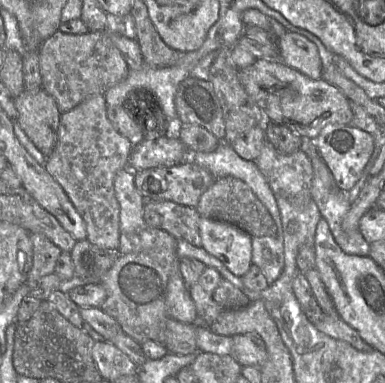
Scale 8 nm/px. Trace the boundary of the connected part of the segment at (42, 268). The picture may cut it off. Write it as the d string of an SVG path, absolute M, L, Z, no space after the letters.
M30 233L30 240L33 246L33 255L28 281L35 281L54 273L57 260L62 251L42 234Z

